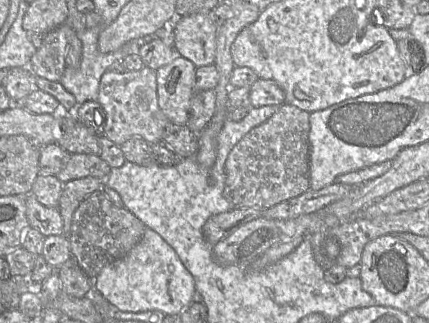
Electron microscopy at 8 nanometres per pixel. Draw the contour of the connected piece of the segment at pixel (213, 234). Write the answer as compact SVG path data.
M232 208L229 211L213 215L202 228L204 239L214 246L245 223L261 217L263 210L265 209Z

